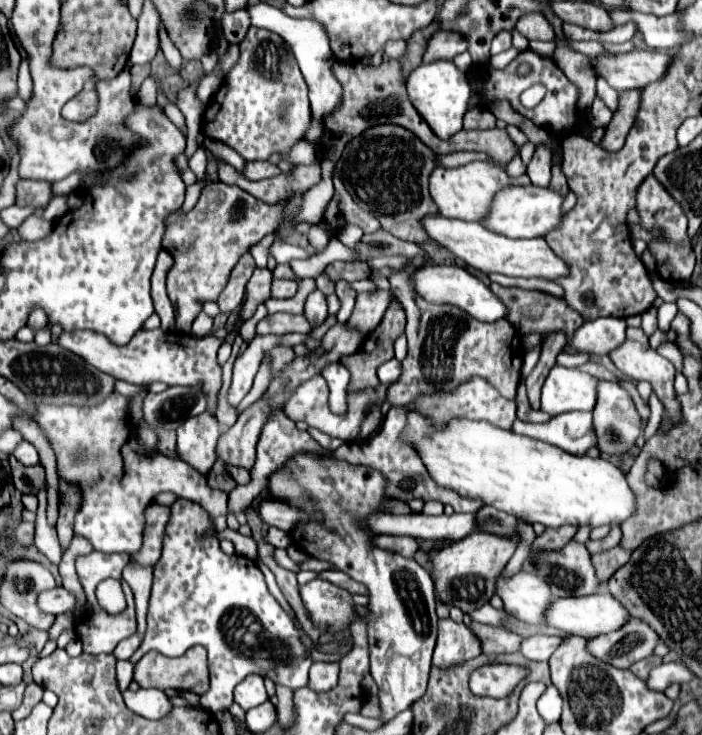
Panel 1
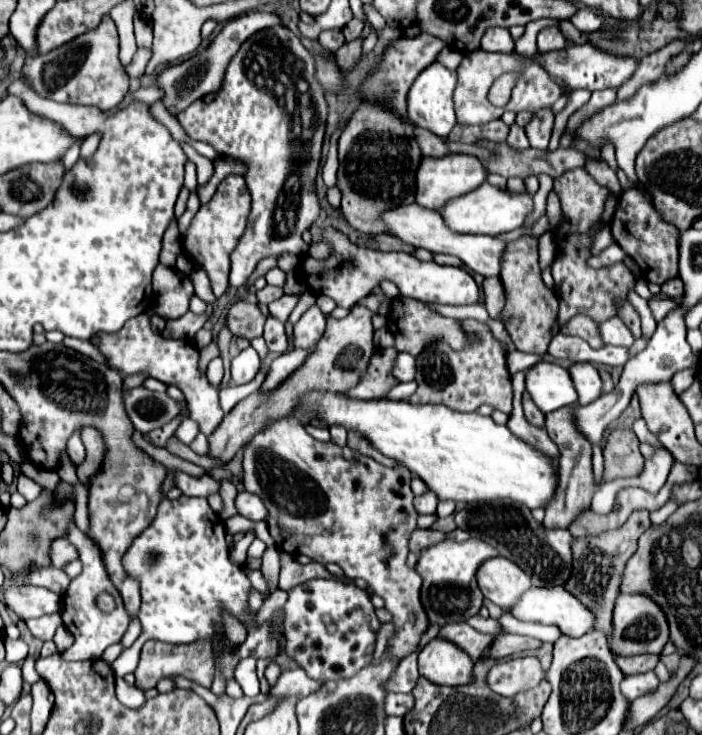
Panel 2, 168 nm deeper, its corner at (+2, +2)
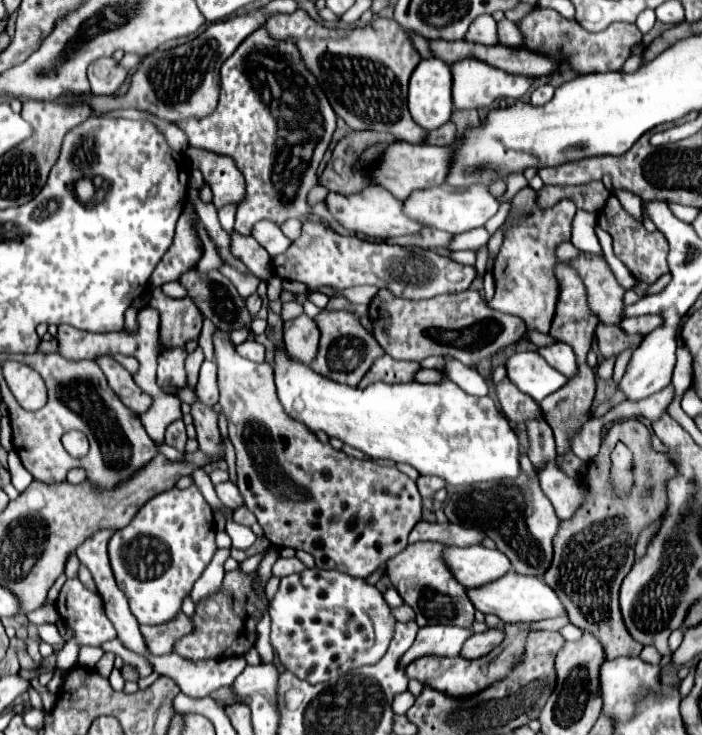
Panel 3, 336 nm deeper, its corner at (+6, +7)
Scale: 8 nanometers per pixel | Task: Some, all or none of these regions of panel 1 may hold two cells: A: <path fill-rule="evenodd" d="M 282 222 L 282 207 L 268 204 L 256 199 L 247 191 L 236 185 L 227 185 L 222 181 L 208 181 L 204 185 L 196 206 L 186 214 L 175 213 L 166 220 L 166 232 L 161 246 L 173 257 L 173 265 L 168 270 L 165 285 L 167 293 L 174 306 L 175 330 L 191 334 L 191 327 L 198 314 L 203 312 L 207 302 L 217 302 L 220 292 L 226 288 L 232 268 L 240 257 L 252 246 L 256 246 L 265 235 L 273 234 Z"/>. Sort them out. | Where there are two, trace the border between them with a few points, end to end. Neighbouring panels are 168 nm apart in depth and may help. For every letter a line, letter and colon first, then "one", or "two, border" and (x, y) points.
A: one

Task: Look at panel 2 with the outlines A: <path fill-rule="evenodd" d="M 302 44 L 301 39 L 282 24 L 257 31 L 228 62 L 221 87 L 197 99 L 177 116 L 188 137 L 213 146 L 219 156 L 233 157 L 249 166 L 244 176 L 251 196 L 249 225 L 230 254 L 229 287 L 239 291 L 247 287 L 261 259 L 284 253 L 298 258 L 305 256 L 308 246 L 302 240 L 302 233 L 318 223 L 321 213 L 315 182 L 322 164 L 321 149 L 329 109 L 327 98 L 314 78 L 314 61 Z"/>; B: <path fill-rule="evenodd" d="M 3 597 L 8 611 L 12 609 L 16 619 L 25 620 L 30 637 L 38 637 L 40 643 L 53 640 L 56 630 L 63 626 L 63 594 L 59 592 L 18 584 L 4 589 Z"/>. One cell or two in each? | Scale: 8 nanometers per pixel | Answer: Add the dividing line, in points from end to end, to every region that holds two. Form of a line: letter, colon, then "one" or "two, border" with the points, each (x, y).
A: one
B: two, border (60, 614), (48, 613), (42, 617), (33, 617), (26, 621)

